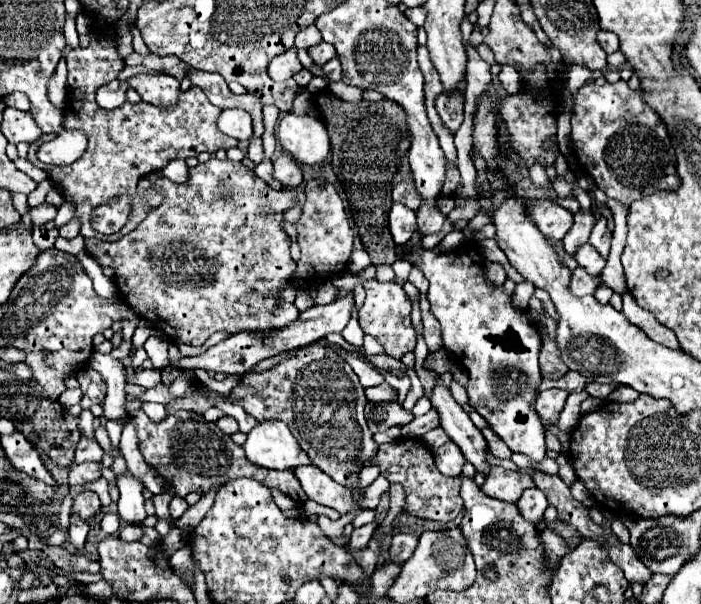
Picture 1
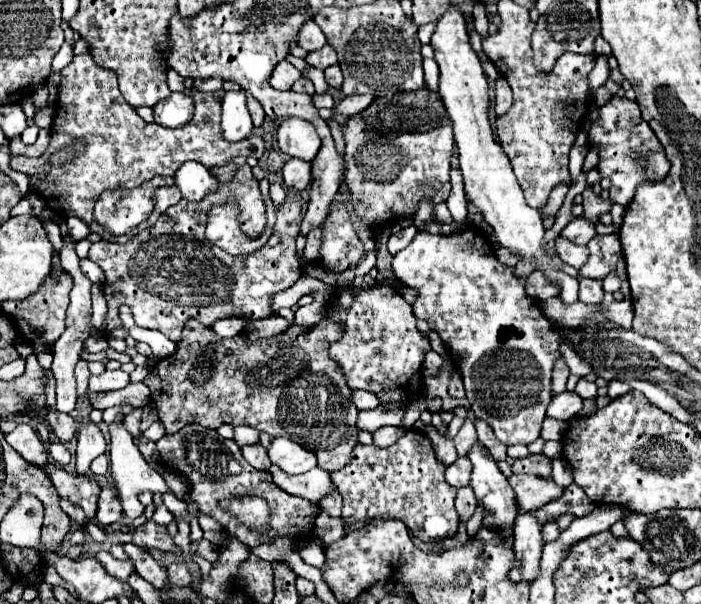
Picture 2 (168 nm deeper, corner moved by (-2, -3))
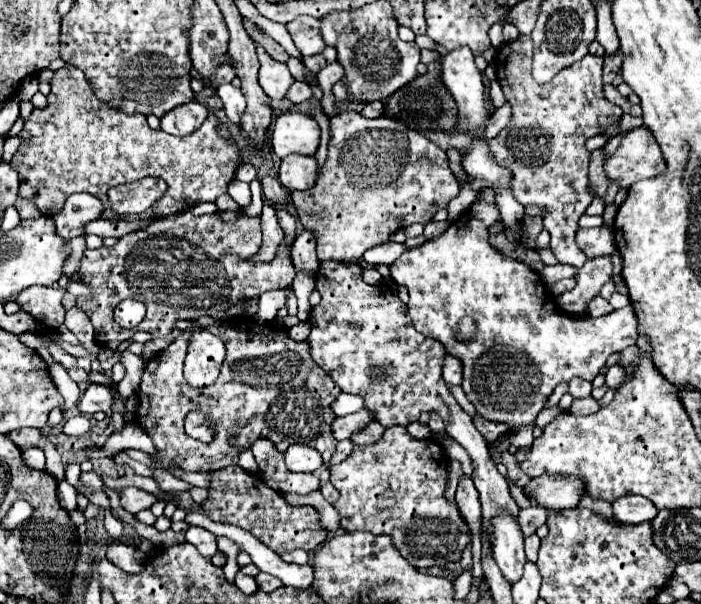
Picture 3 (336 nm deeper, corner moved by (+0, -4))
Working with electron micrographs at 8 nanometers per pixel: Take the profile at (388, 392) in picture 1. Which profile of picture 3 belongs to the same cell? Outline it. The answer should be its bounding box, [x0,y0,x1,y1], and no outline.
[331,393,363,417]

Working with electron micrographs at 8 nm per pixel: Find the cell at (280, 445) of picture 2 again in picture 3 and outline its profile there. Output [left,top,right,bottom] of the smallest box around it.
[283,443,323,473]

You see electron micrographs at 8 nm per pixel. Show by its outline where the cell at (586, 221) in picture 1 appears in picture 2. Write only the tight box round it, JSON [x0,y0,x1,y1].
[583,186,603,222]

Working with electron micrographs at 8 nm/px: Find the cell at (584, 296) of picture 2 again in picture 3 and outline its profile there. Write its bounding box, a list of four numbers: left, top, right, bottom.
[587,295,613,317]

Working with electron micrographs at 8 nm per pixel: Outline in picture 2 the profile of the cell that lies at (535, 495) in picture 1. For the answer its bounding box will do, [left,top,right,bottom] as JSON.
[509,514,541,582]

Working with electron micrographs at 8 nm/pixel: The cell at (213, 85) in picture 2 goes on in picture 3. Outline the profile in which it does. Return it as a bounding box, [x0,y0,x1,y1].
[213,63,235,89]

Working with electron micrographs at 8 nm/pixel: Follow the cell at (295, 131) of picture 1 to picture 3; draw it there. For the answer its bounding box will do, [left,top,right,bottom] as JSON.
[271,113,319,157]

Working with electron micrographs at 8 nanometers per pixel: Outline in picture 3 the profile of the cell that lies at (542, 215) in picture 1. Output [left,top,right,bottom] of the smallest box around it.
[575,227,617,259]

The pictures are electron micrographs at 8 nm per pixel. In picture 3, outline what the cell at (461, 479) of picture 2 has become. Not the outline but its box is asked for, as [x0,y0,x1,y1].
[457,475,481,541]

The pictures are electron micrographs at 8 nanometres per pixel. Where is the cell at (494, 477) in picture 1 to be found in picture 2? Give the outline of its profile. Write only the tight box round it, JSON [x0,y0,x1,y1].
[509,474,563,512]

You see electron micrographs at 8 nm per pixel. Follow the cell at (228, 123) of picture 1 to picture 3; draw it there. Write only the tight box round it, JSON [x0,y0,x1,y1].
[217,83,245,125]

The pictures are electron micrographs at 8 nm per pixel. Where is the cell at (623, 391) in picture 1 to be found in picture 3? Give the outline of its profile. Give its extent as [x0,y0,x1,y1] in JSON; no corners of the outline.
[605,365,625,389]

